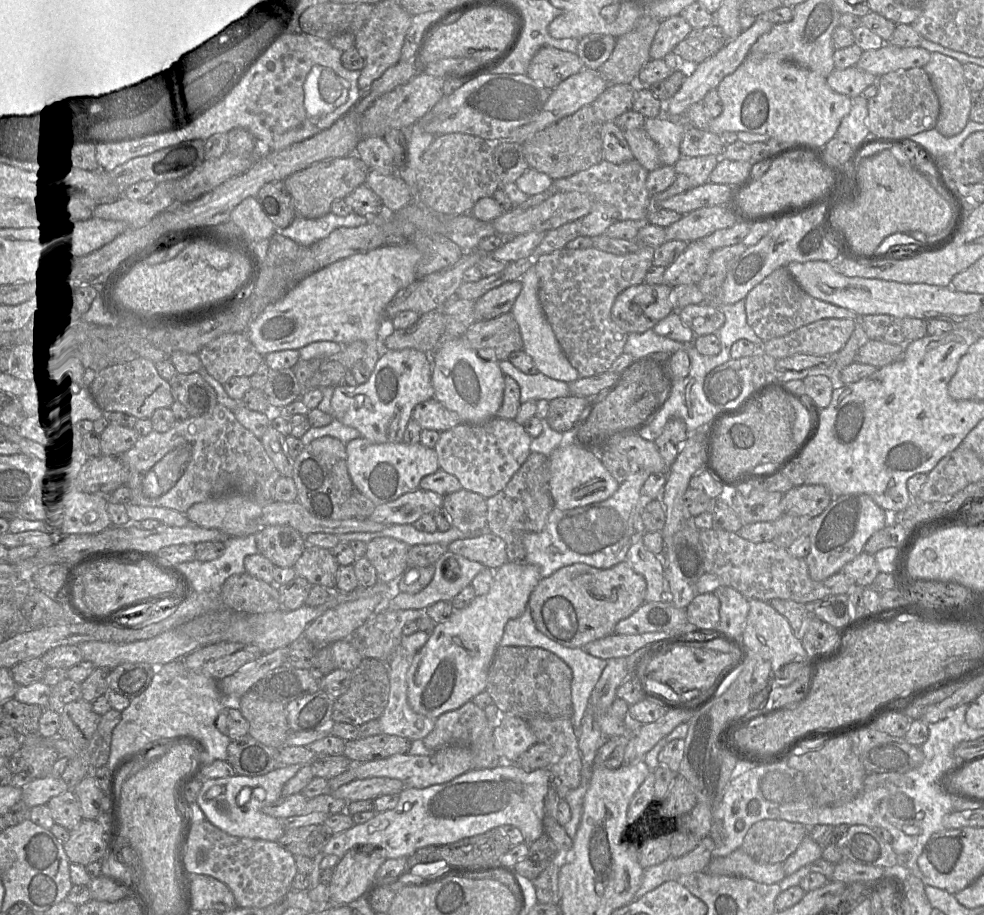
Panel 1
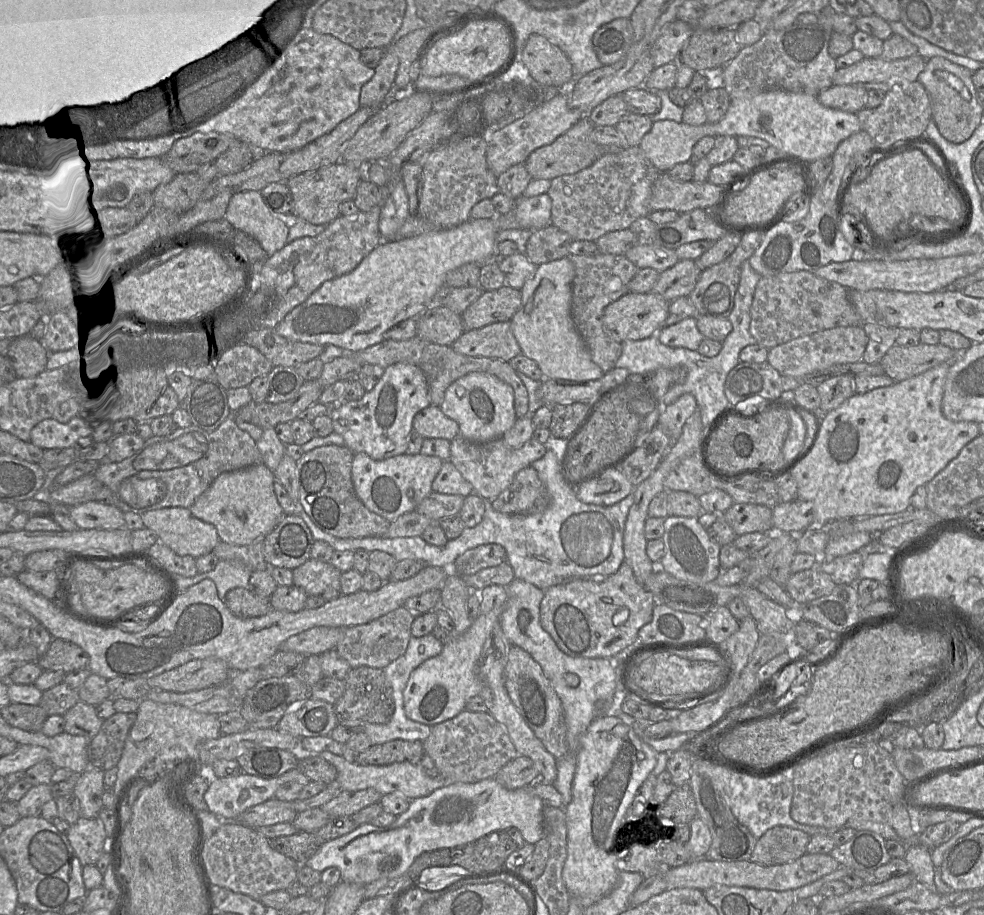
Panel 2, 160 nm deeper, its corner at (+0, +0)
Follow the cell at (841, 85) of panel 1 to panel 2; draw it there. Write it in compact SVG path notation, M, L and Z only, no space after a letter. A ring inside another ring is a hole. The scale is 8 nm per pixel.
M832 85L817 96L819 102L829 108L858 113L865 108L868 90L862 86Z

